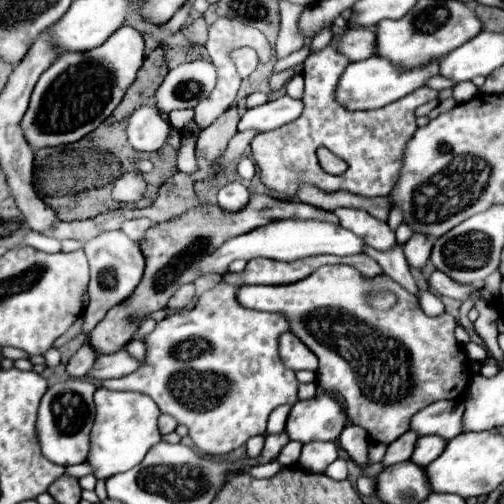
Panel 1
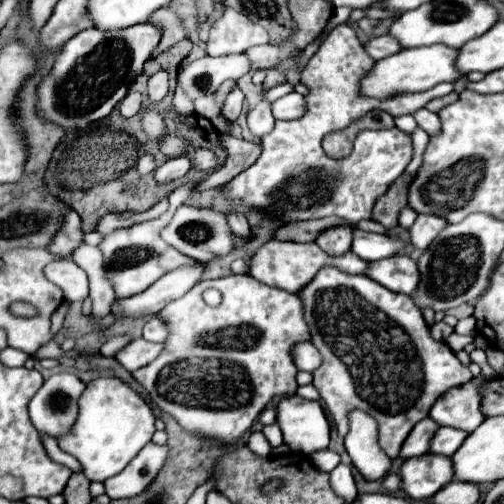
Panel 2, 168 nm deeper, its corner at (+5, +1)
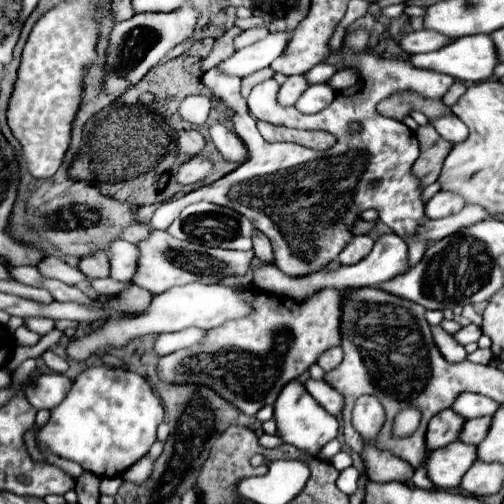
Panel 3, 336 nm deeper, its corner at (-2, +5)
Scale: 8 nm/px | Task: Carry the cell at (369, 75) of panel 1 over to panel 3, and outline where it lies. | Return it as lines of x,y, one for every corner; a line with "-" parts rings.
470,35
470,37
460,37
454,43
432,51
432,53
420,53
420,55
412,55
410,57
412,65
418,69
430,69
430,71
438,71
438,73
446,73
458,81
464,83
476,83
476,81
486,81
492,79
494,75
494,67
500,63
498,53
496,53
496,45
492,43
490,35

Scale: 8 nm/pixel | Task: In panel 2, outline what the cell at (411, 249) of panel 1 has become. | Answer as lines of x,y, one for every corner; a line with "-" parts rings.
419,215
417,221
413,223
413,227
409,229
409,243
415,249
425,251
445,225
447,225
447,221
441,219
441,217
435,217
435,215

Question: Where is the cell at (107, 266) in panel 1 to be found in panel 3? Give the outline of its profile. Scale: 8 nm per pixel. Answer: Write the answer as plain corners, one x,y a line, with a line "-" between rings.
154,229
152,235
138,243
140,245
140,263
134,275
136,285
152,291
154,295
164,293
172,287
188,285
188,283
218,283
232,275
244,275
252,267
254,251
232,251
232,249
214,249
204,245
194,245
186,241
178,241
170,237
166,231

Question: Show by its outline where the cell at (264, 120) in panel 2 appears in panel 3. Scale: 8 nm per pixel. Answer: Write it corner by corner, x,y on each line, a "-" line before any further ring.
292,75
292,77
288,77
286,83
282,85
280,93
278,93
278,101
282,105
294,105
296,99
308,89
308,85
310,83
308,83
306,75

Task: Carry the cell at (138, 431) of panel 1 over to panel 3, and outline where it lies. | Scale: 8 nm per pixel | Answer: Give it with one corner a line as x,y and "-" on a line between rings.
88,367
74,381
66,399
50,411
50,419
36,431
36,443
46,451
82,465
98,477
114,477
142,459
156,441
164,407
144,377
114,369

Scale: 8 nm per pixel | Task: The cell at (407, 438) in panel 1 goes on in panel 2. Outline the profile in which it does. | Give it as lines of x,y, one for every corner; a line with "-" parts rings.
425,417
423,421
419,421
413,431
409,433
409,437
405,439
405,443
401,445
401,451
399,455
413,455
413,457
419,457
419,455
425,455
429,451
429,441
433,437
433,433
437,431
437,423
429,417

